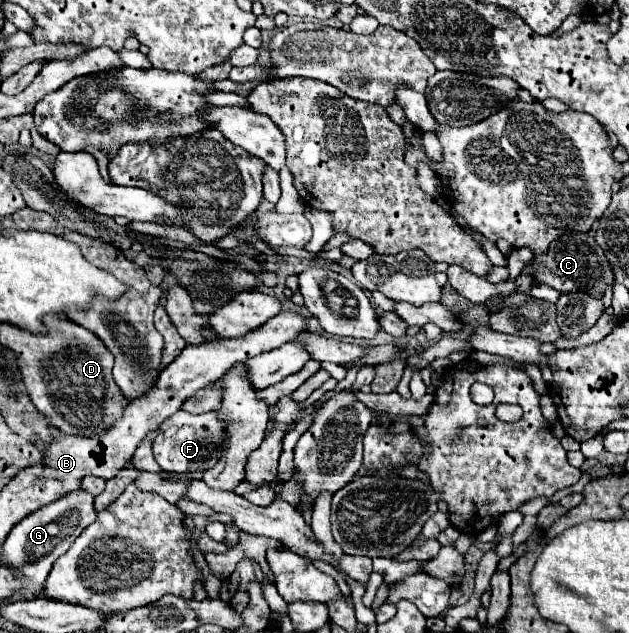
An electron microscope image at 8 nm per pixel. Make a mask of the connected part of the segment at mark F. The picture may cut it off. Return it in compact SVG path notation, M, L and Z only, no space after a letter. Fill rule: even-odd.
M178 410L170 418L166 418L164 424L160 426L158 436L154 438L154 444L152 444L154 458L160 464L160 468L170 474L208 470L220 460L224 438L226 438L226 424L218 418L216 412L196 416L196 414Z

